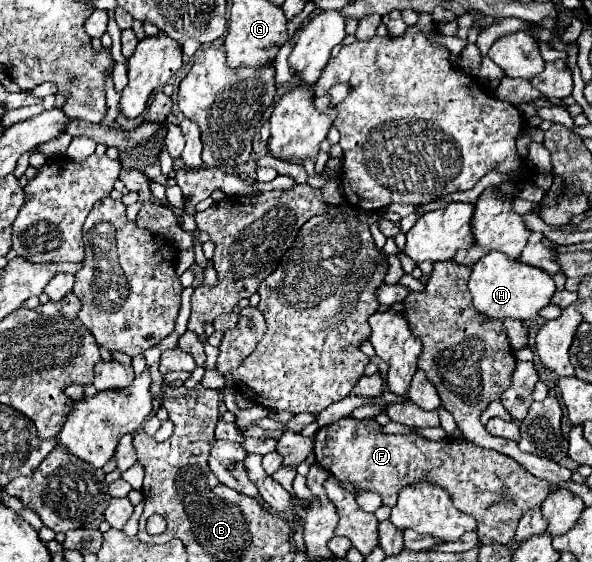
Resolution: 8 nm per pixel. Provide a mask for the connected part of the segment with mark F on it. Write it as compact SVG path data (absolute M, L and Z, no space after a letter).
M347 416L321 428L315 436L313 452L321 468L339 480L351 482L357 490L377 492L389 508L397 504L397 494L407 484L423 480L441 486L449 492L457 510L477 520L481 544L507 544L513 540L523 514L541 506L551 492L545 480L535 478L517 460L501 452L475 446L463 438L431 442L419 434L387 434L375 418L357 420Z

